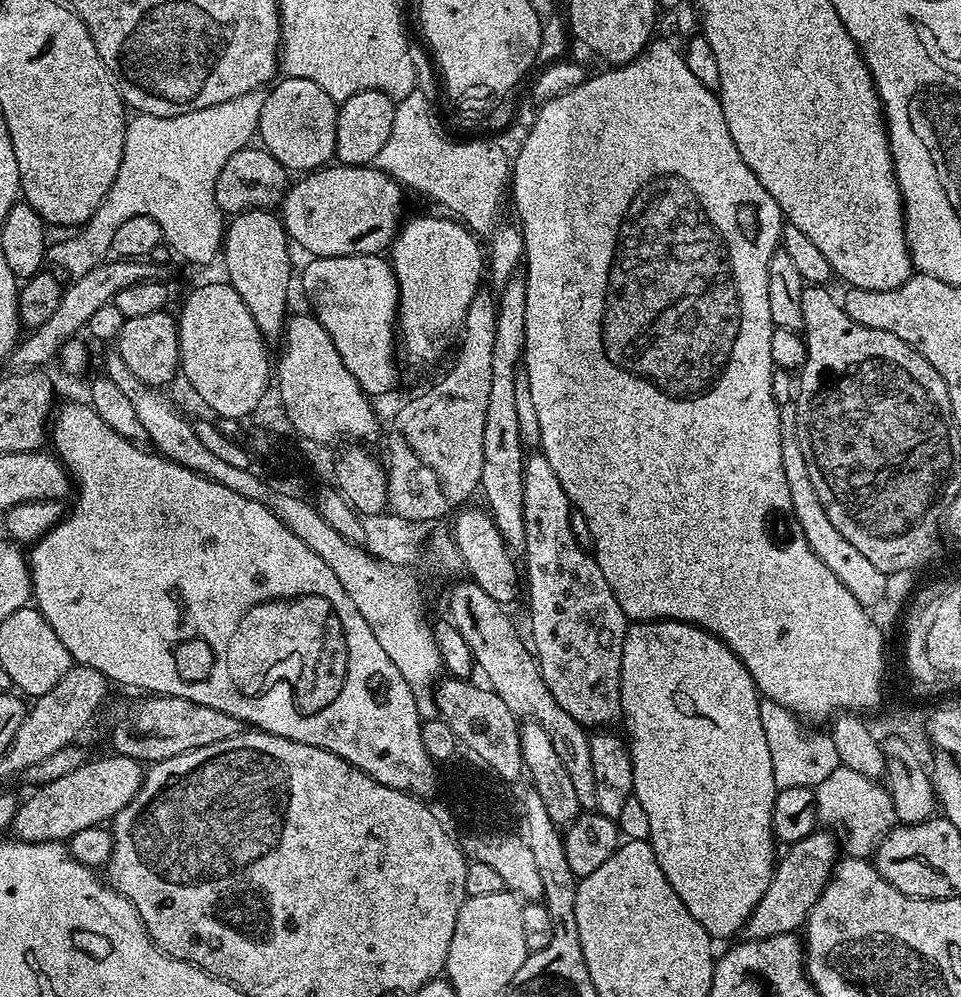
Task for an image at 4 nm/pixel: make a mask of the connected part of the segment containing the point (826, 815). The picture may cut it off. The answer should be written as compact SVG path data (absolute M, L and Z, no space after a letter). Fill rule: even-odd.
M839 766L814 791L819 821L832 828L838 826L850 834L846 838L845 852L849 857L869 857L881 837L895 825L896 802L892 794L879 781L865 778L849 767Z

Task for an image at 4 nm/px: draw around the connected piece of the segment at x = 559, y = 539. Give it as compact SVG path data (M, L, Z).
M542 454L532 455L529 455L524 462L526 546L522 553L522 560L524 559L528 563L528 572L526 568L526 596L528 592L528 612L532 615L532 640L530 636L530 644L534 649L534 655L540 665L542 678L546 682L550 694L554 694L554 702L558 702L558 706L562 706L562 710L566 710L566 714L570 714L570 718L574 718L580 724L583 724L585 729L604 730L609 726L616 726L612 724L619 725L624 715L624 711L622 710L622 694L620 693L620 671L622 670L622 646L630 627L630 621L624 615L622 606L618 606L618 598L614 598L614 590L610 590L610 582L606 582L606 578L598 566L595 555L587 547L584 549L576 545L576 532L572 529L574 509L572 503L568 500L566 490L562 490L562 482L558 482L558 474L554 474L553 468L550 467L550 462L546 462L546 458Z

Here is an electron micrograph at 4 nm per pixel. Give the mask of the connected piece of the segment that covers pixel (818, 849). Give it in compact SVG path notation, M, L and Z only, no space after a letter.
M828 830L814 831L783 849L770 878L770 886L766 886L766 894L758 898L758 906L754 906L750 918L744 923L742 932L747 939L774 938L778 934L803 929L814 902L818 902L838 863L836 840L830 833Z

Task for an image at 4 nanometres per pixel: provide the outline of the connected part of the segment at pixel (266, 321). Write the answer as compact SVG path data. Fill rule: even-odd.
M249 208L235 213L227 221L222 245L222 261L228 271L227 283L238 290L238 298L246 302L246 310L254 314L254 322L268 342L279 341L283 337L289 315L288 287L294 284L294 272L292 276L292 256L288 253L288 244L288 231L275 211Z

